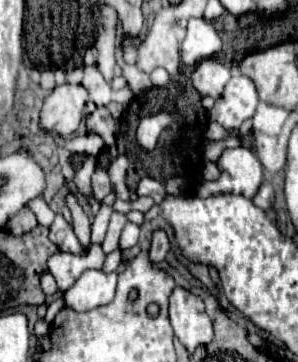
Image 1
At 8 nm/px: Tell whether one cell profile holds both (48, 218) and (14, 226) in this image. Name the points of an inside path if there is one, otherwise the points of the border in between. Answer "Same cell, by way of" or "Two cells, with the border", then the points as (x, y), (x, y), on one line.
Two cells, with the border (25, 207), (28, 207), (30, 210), (32, 210), (32, 212), (34, 212), (36, 218), (38, 219), (39, 225)

